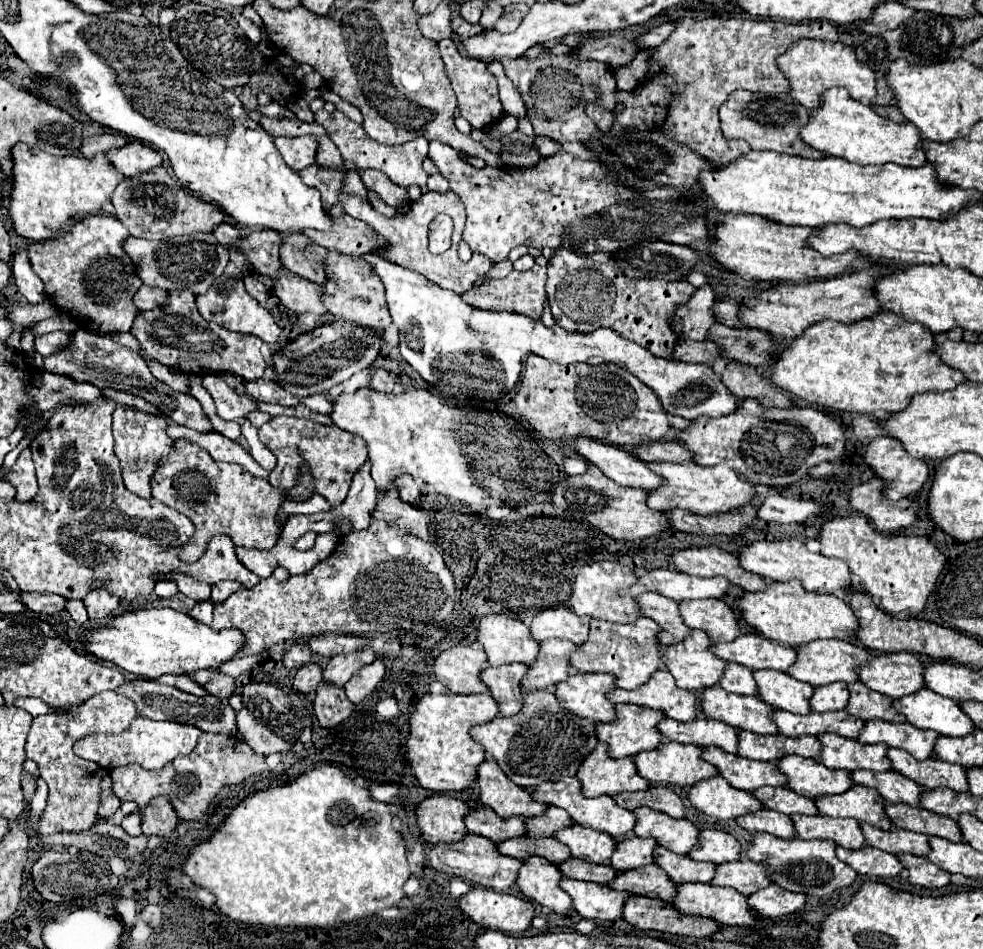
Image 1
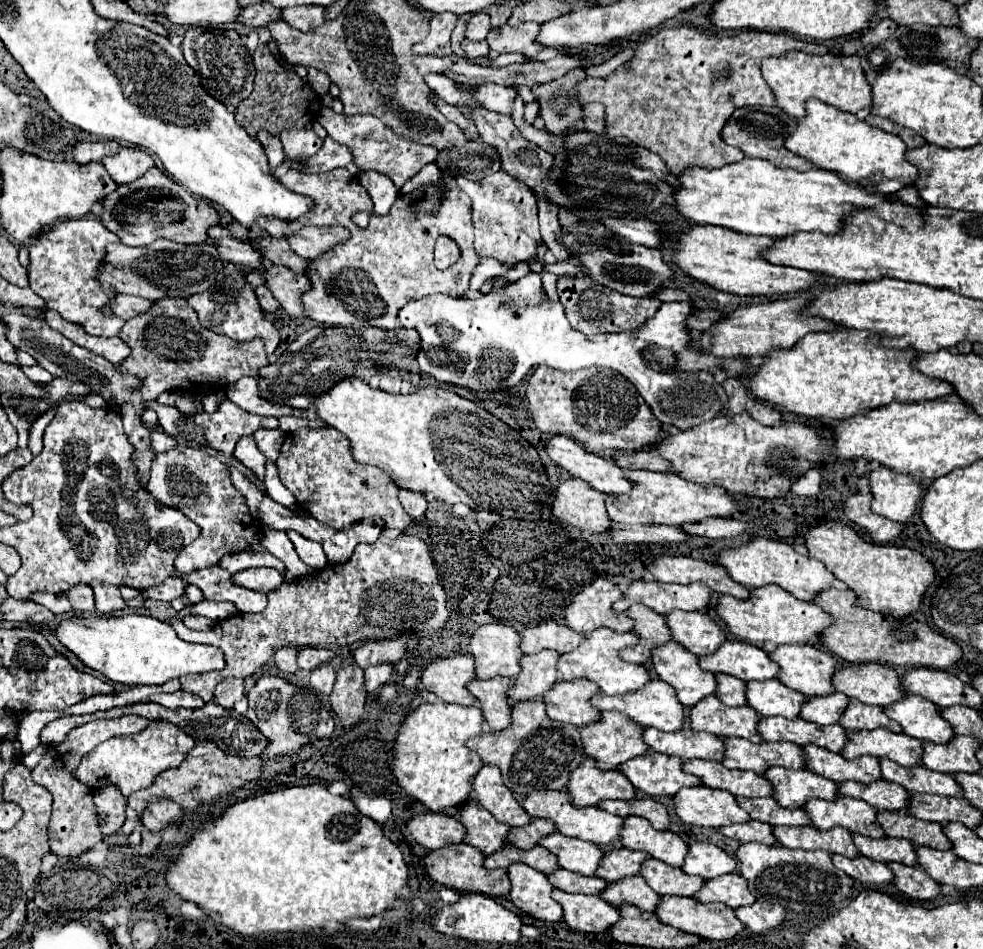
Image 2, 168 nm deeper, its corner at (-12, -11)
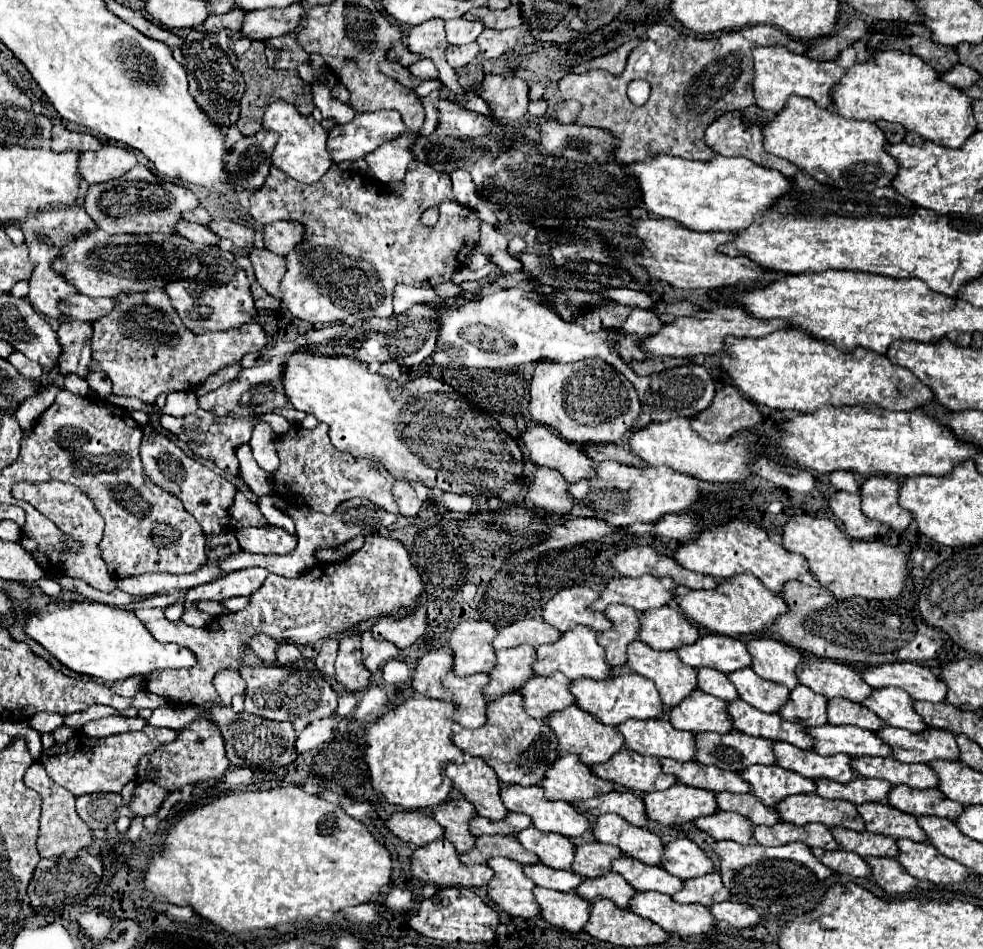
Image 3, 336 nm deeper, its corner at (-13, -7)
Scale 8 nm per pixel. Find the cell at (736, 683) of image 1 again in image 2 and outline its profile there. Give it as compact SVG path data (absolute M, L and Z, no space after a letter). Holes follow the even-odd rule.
M717 673L715 681L717 681L715 695L721 699L721 703L729 707L739 707L741 703L745 703L745 683L741 679L733 679L731 675Z

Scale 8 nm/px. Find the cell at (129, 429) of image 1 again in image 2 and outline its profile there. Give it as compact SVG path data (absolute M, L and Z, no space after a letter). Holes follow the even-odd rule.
M165 297L153 303L153 307L133 319L129 319L119 337L131 347L131 355L115 365L119 373L129 373L141 379L139 387L133 387L131 397L119 405L121 419L125 425L125 433L129 441L135 445L135 465L139 469L139 479L143 485L149 481L149 463L155 453L149 449L149 429L139 423L139 413L145 409L147 397L157 397L163 391L187 391L191 395L207 395L223 391L227 385L235 383L239 377L257 379L259 367L267 363L265 349L261 339L253 341L233 341L225 335L217 335L213 331L205 331L201 323L197 323L195 311L189 307L185 299Z

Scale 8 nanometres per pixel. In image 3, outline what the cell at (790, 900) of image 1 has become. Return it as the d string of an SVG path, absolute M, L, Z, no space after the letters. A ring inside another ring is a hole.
M734 901L714 903L714 905L710 905L710 911L718 921L726 921L736 929L754 927L760 921L760 915L746 903L734 903Z

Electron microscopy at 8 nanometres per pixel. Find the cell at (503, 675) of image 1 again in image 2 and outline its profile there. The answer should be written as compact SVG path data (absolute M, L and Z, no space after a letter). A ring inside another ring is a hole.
M493 677L493 679L475 679L467 683L469 693L481 703L481 711L485 723L491 731L501 731L509 727L509 701L505 699L505 691L511 687L511 679Z

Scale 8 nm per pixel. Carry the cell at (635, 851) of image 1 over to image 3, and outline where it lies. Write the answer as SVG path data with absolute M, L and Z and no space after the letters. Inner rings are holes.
M598 841L580 845L576 849L576 859L572 863L572 871L576 871L582 877L600 877L610 873L610 863L624 853L614 845L604 845Z

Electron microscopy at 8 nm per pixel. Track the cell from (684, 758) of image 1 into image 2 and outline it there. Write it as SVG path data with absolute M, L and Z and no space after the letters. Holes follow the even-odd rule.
M649 751L617 767L635 789L651 797L673 797L683 787L701 785L695 775L681 771L681 759Z

